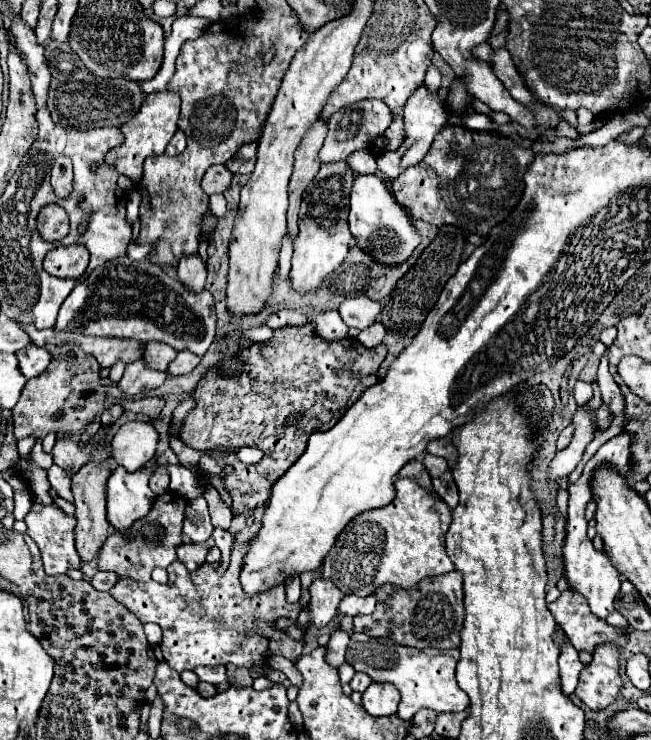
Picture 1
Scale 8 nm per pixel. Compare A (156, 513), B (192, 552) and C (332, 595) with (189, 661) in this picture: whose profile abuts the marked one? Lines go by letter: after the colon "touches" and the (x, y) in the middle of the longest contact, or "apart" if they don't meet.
A: touches (135, 579)
B: touches (187, 568)
C: touches (298, 614)

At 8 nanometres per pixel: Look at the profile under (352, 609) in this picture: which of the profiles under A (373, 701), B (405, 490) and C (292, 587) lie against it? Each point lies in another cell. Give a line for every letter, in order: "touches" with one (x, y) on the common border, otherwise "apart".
A: apart
B: touches (359, 595)
C: apart

